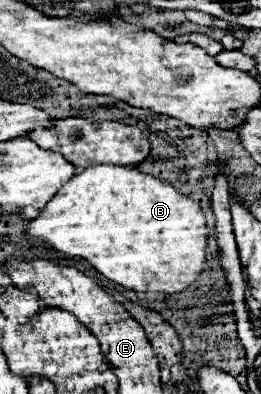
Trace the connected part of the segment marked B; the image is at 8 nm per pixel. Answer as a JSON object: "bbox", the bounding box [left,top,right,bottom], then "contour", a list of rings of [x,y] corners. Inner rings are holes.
{"bbox":[28,165,210,295],"contour":[[[94,165],[74,175],[54,195],[44,211],[30,221],[28,235],[48,241],[56,251],[86,259],[104,277],[126,289],[174,295],[188,289],[204,271],[210,231],[200,205],[182,195],[172,183],[146,175],[136,167]]]}

